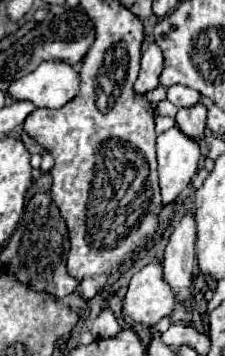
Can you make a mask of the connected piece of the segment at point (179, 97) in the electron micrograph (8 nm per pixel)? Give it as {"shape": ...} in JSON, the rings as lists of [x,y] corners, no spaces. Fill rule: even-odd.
{"shape":[[[174,85],[168,89],[168,101],[172,101],[176,107],[194,107],[202,103],[202,95],[196,93],[196,89],[188,89],[184,85]]]}

